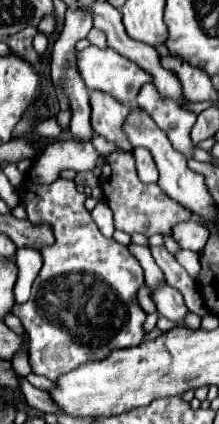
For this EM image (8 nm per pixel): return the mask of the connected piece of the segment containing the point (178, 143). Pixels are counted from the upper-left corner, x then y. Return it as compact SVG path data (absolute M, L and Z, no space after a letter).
M144 84L142 92L136 100L154 122L168 134L172 146L186 156L186 160L194 158L194 144L190 138L190 130L196 122L196 114L184 110L180 104L176 104L172 98L160 96L154 84Z

